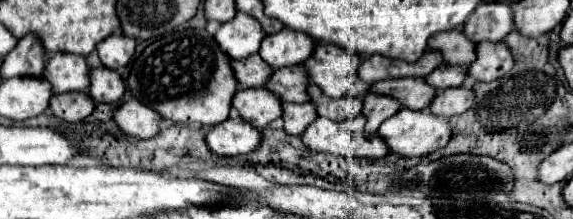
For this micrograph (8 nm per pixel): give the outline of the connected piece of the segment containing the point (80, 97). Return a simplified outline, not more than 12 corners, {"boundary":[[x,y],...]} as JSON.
{"boundary":[[89,93],[53,95],[53,115],[83,121],[95,109]]}

